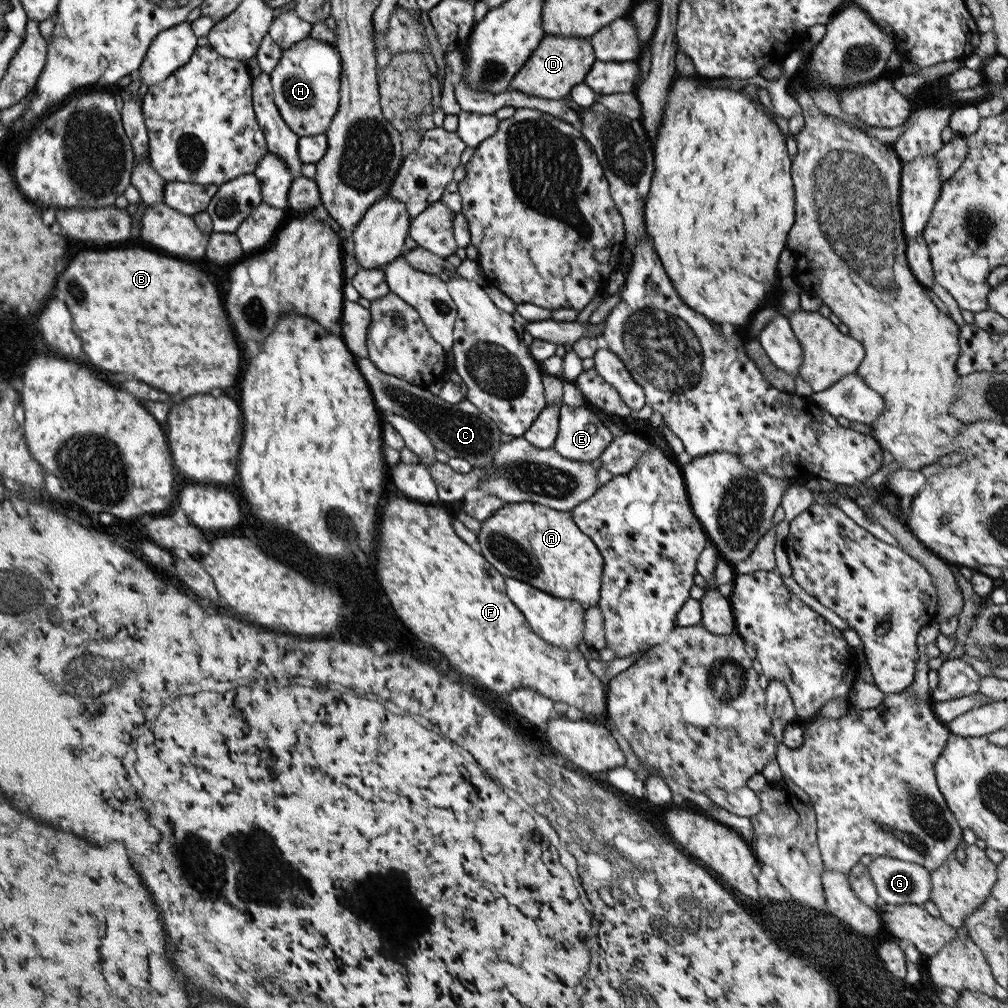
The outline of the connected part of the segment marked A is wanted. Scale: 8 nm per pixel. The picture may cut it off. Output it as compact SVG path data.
M533 502L505 503L490 518L481 522L480 532L476 538L481 555L505 577L518 578L520 582L535 586L553 597L579 602L585 610L598 604L604 566L603 556L594 541L576 526L569 511L554 510Z

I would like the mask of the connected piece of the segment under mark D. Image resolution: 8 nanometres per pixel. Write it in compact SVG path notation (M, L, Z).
M544 35L536 50L530 55L526 64L512 79L511 86L515 90L550 100L562 100L570 95L573 86L583 82L593 67L595 52L588 38L561 37L560 35Z

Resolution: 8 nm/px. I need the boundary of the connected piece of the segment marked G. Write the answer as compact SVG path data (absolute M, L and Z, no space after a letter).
M891 856L873 857L867 866L881 903L923 905L931 898L931 872Z

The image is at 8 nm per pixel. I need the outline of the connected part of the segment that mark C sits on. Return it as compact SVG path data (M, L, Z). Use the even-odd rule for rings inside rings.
M368 357L357 358L357 365L381 411L390 411L411 420L431 438L437 450L446 452L452 458L467 460L474 468L488 467L493 462L495 432L492 419L465 414L456 404L448 404L427 389L378 370Z

